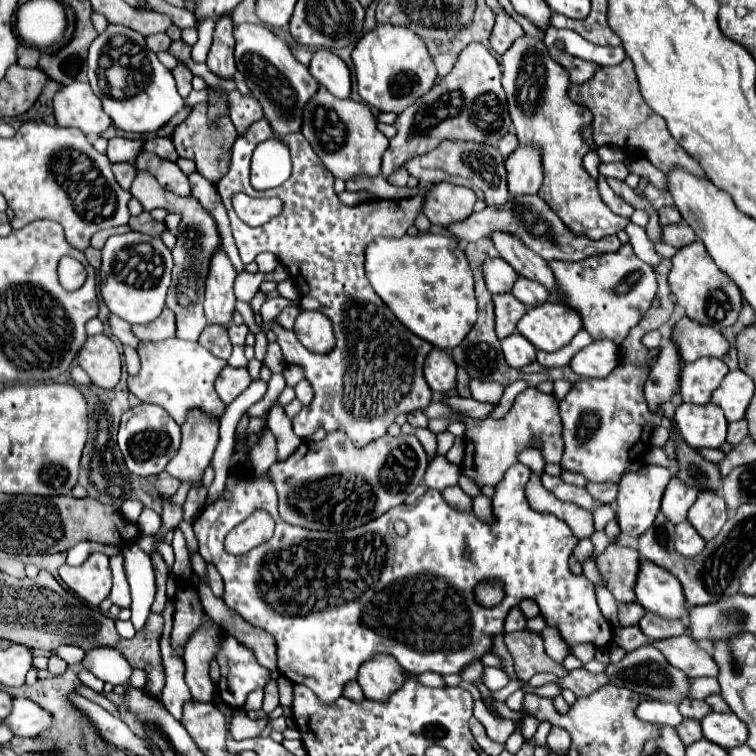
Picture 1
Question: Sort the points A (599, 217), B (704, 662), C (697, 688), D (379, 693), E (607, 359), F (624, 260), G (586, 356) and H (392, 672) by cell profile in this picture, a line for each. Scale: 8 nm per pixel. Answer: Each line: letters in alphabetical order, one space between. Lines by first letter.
A
B
C
D H
E G
F

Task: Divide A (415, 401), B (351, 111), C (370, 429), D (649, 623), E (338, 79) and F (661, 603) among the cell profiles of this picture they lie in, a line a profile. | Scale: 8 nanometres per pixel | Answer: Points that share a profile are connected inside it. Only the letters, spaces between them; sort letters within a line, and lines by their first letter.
A C
B
D
E
F

